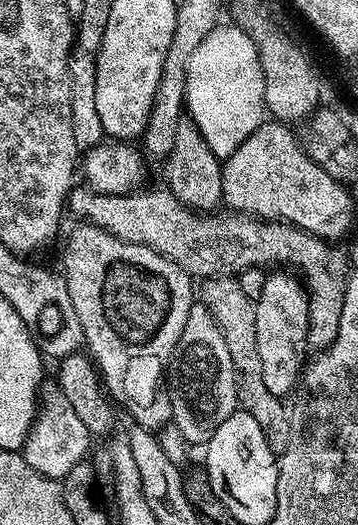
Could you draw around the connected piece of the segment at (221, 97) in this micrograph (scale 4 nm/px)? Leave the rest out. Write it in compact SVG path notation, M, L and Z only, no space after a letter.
M218 26L199 44L199 48L195 50L190 60L190 65L187 66L184 107L187 109L187 115L202 132L207 146L218 158L235 154L235 150L239 150L242 142L259 127L262 120L266 119L263 66L257 53L257 43L249 37L244 27Z

